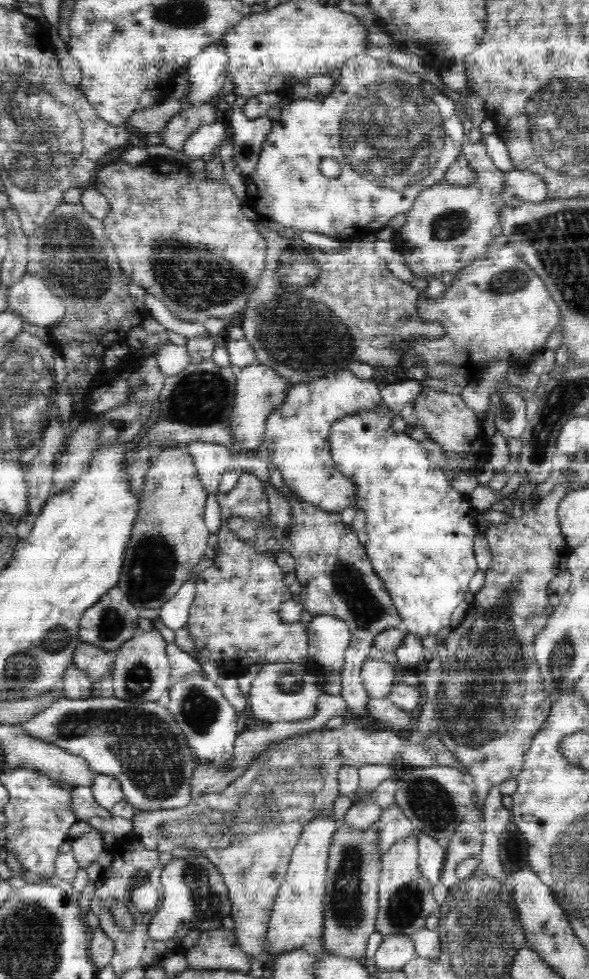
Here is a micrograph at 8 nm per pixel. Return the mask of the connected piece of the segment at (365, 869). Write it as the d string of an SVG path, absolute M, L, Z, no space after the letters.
M342 821L329 848L324 894L323 950L350 960L364 958L370 934L376 931L379 911L379 876L381 854L377 849L379 824L374 822L368 830L356 830Z

